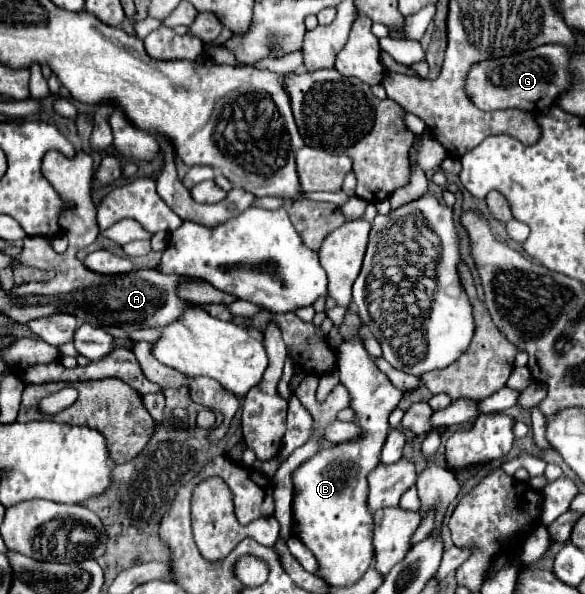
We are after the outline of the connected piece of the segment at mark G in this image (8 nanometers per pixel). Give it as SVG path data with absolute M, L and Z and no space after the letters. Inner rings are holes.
M542 45L532 51L528 51L528 57L524 53L520 55L510 55L510 57L500 57L500 59L486 59L482 63L474 63L466 75L466 85L464 91L470 97L470 101L482 109L482 111L498 111L498 109L522 109L536 113L542 107L538 107L542 97L548 97L548 101L556 101L558 93L568 87L568 51L560 45Z

